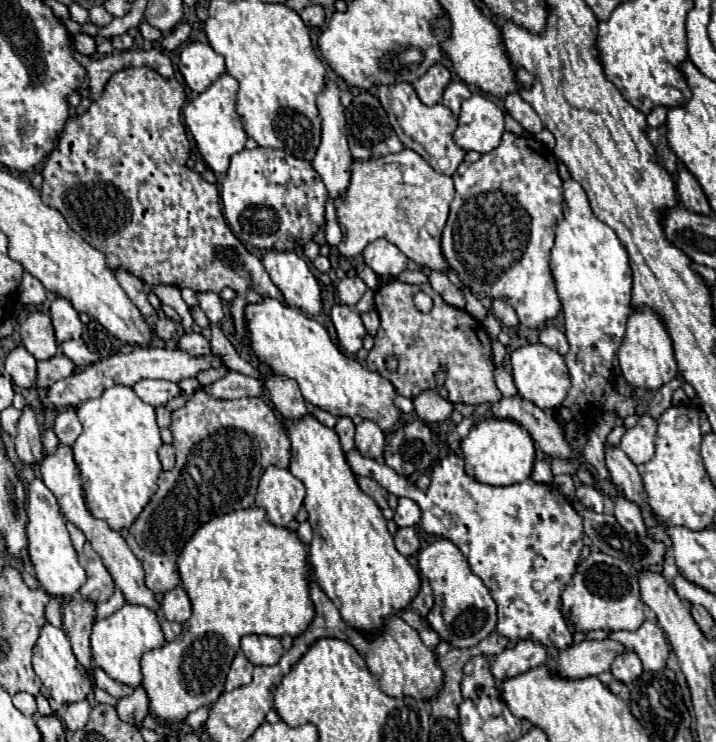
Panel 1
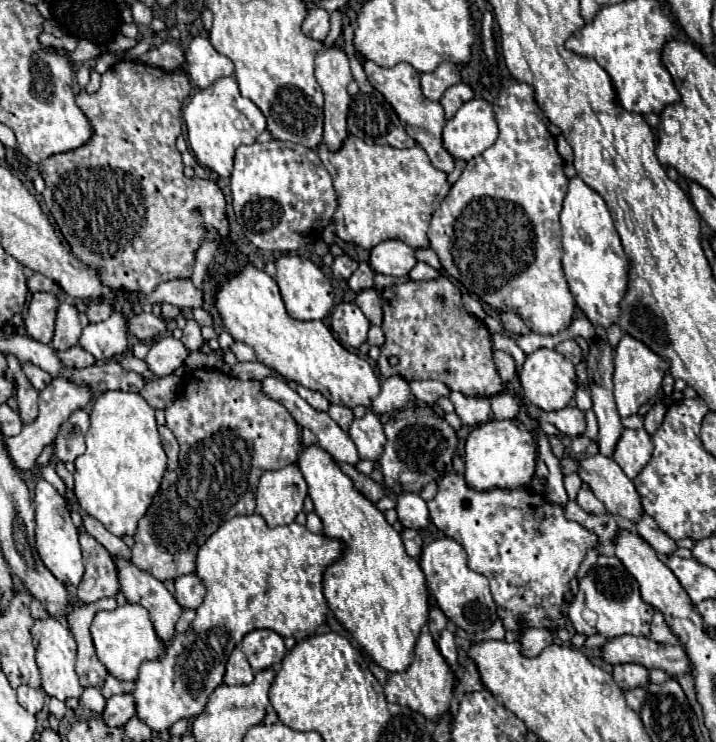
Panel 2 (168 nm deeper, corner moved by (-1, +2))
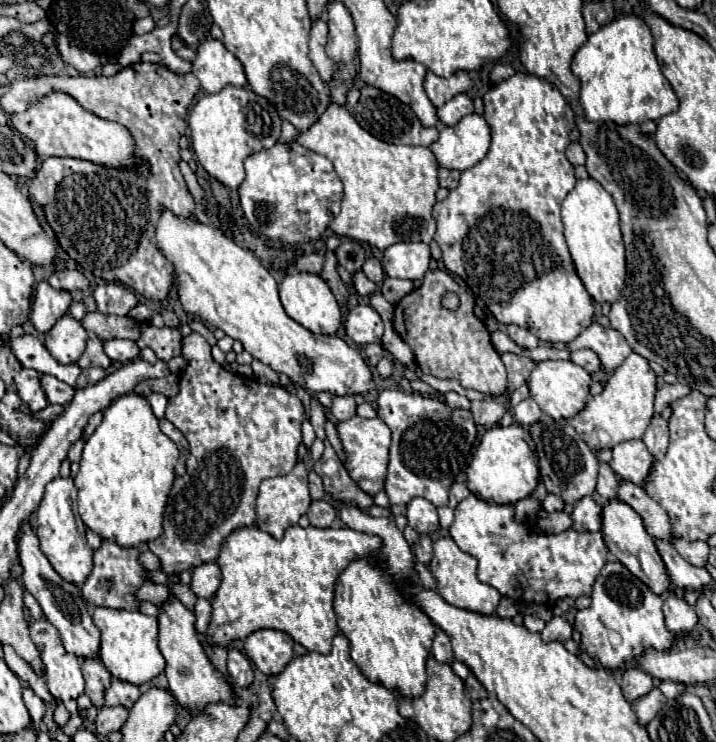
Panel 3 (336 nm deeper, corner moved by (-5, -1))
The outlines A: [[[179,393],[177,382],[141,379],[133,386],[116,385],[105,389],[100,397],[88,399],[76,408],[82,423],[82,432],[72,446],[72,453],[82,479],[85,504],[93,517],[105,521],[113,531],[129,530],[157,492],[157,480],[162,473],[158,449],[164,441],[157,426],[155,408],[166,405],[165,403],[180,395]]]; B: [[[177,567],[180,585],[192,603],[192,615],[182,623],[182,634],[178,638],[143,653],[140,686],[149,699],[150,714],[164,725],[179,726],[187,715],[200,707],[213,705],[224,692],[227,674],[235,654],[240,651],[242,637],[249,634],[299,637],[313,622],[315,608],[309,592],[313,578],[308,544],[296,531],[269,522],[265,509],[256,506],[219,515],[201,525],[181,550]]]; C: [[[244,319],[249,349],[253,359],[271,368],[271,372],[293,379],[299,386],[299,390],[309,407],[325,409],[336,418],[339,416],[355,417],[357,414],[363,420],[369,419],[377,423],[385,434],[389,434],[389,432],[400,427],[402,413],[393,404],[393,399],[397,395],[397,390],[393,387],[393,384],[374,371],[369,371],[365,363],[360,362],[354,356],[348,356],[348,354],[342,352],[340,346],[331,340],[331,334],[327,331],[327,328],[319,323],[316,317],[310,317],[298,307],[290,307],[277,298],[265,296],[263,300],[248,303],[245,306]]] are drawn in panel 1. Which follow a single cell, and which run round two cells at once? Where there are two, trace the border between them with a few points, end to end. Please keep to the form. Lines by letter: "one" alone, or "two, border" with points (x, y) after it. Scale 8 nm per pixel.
A: two, border (131, 386), (145, 402), (154, 408)
B: one
C: one

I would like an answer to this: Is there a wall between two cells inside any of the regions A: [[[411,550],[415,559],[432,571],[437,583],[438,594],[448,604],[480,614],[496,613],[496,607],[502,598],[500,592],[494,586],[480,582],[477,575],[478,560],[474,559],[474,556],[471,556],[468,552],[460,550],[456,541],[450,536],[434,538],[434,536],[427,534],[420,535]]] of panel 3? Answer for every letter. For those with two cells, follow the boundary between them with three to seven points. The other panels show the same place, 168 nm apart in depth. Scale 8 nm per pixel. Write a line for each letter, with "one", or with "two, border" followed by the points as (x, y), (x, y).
A: two, border (434, 538), (432, 541), (433, 553), (429, 566)

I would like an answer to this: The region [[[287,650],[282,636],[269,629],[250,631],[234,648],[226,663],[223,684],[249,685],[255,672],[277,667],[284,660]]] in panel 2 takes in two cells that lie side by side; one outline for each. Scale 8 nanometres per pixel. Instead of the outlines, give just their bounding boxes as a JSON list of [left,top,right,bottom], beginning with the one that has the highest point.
[[239,629,287,672],[223,646,255,685]]

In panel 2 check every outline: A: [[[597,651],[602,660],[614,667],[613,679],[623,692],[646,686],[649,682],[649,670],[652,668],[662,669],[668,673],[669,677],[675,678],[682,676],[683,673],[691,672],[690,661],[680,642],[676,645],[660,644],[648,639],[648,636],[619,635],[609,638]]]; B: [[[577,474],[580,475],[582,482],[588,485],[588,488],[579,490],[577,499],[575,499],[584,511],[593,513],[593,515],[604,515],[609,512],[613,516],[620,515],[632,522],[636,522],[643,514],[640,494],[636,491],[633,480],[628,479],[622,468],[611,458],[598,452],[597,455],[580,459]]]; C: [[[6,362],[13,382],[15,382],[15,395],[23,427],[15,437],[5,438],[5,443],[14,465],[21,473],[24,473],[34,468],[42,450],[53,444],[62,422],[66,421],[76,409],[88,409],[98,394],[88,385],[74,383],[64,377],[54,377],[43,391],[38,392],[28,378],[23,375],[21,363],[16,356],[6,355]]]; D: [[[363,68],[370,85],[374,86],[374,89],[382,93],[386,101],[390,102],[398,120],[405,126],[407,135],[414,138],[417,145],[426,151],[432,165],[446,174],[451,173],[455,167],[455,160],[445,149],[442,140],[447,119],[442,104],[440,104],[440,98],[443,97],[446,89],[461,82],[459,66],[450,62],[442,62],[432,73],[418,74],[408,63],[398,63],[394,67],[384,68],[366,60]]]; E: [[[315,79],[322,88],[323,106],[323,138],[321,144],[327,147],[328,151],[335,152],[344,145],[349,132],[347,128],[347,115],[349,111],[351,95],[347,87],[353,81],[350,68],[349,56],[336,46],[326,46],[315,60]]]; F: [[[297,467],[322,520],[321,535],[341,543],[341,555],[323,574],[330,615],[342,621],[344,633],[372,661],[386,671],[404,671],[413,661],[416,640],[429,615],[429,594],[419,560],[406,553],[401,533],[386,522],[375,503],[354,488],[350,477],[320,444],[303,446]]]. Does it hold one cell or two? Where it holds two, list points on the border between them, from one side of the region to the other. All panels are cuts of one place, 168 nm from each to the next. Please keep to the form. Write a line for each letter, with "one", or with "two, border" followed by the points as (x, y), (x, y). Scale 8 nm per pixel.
A: two, border (612, 665), (620, 662), (637, 662), (648, 670)
B: two, border (588, 488), (598, 499), (607, 511)
C: two, border (39, 392), (37, 400), (38, 414), (32, 421), (23, 424)
D: two, border (420, 74), (419, 84), (421, 92), (431, 100), (439, 102)
E: one
F: one

